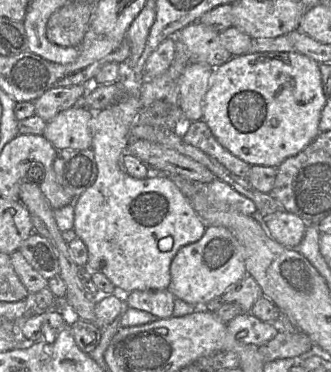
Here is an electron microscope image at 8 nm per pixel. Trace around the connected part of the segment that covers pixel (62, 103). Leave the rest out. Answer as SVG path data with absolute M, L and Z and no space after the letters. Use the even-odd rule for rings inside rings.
M79 84L51 88L35 99L35 115L48 122L59 112L78 105L78 99L88 92L91 85Z

